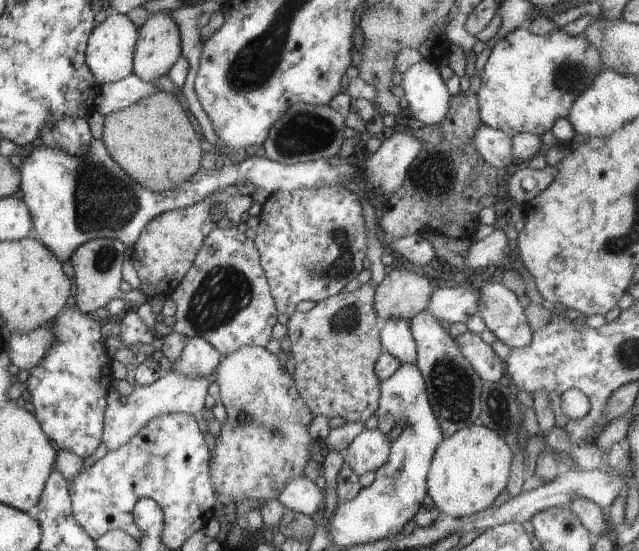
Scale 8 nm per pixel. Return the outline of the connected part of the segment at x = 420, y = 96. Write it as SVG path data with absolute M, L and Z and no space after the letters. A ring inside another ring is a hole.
M422 59L403 71L397 92L400 93L402 101L408 103L404 112L405 119L414 125L434 125L447 114L451 95L446 91L434 62Z

